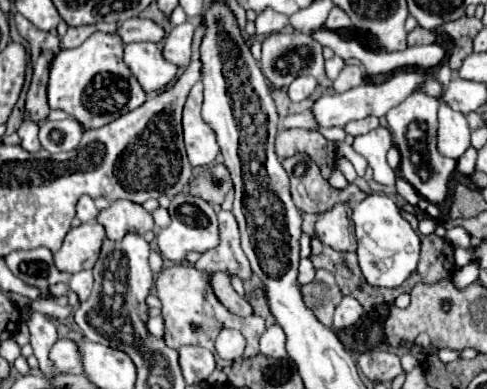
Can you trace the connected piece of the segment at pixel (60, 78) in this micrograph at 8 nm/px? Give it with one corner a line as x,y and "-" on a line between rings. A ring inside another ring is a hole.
95,33
75,49
61,49
49,69
47,103
77,119
85,129
99,129
145,103
145,91
123,63
123,43
117,35

